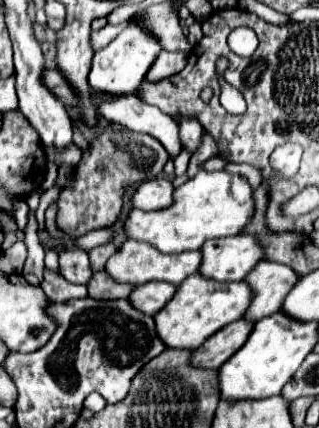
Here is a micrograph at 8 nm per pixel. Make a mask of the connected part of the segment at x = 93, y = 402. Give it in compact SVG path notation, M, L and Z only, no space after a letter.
M91 393L87 399L85 399L85 407L87 409L91 409L91 411L101 411L101 409L105 409L105 405L107 405L107 401L99 395L99 393Z

